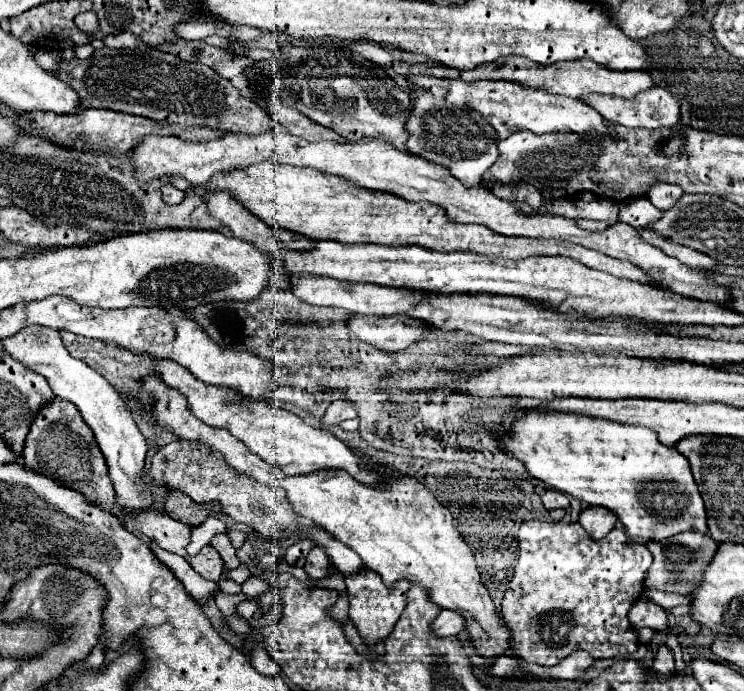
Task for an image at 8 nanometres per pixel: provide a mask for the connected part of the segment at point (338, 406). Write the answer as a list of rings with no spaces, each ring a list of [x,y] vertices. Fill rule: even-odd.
[[[340,398],[340,400],[330,402],[330,406],[326,408],[326,414],[322,416],[322,420],[326,424],[336,424],[336,422],[342,422],[346,418],[356,418],[356,416],[358,416],[356,402],[346,400],[346,398]]]

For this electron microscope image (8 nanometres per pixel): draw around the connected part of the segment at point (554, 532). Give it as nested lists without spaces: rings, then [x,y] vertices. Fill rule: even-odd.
[[[524,522],[518,532],[518,562],[514,568],[514,576],[500,606],[500,616],[512,634],[512,652],[526,662],[544,666],[556,666],[576,650],[584,650],[592,658],[620,658],[632,654],[640,646],[640,640],[626,614],[644,592],[644,578],[650,564],[652,554],[648,552],[648,548],[640,542],[630,540],[620,528],[614,528],[602,540],[592,540],[576,522]]]

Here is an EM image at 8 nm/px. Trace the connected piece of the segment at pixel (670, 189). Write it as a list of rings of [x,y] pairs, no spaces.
[[[654,184],[648,190],[648,200],[660,208],[660,210],[670,210],[672,206],[676,206],[676,202],[682,198],[684,190],[676,188],[676,184]]]

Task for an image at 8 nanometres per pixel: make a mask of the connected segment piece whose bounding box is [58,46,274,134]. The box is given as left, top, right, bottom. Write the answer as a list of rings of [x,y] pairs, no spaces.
[[[104,46],[88,60],[62,60],[58,76],[80,94],[82,108],[108,108],[168,124],[220,128],[222,132],[262,134],[274,128],[274,118],[234,88],[230,80],[220,78],[208,66],[182,62],[158,48],[114,50]]]

